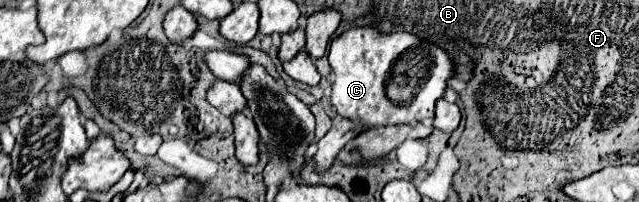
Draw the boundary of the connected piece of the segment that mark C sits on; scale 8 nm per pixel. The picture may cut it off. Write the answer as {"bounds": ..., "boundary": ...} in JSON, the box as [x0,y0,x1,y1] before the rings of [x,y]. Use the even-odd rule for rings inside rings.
{"bounds":[330,29,452,129],"boundary":[[[350,29],[330,43],[330,67],[336,73],[330,103],[340,117],[360,121],[366,129],[380,125],[406,125],[434,117],[434,105],[444,95],[446,79],[452,75],[450,57],[436,45],[424,43],[412,33],[390,33],[382,35],[376,29]]]}

